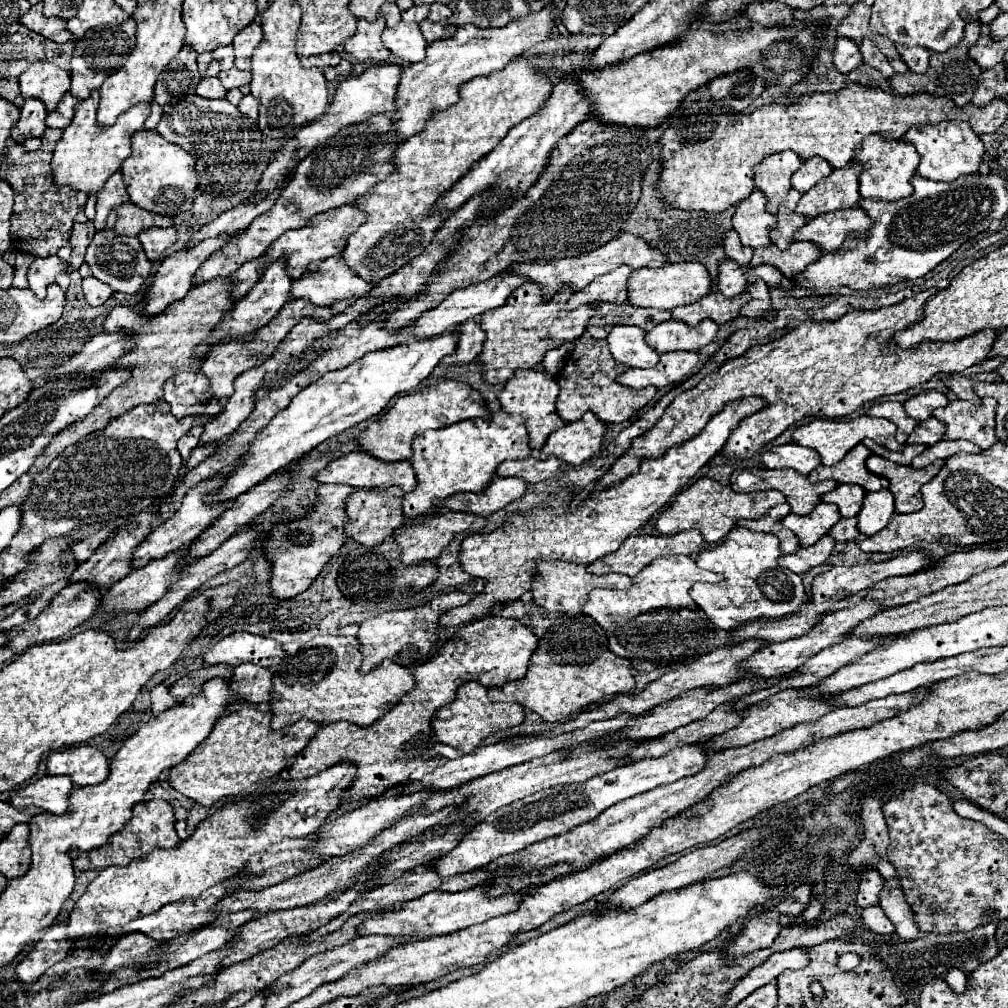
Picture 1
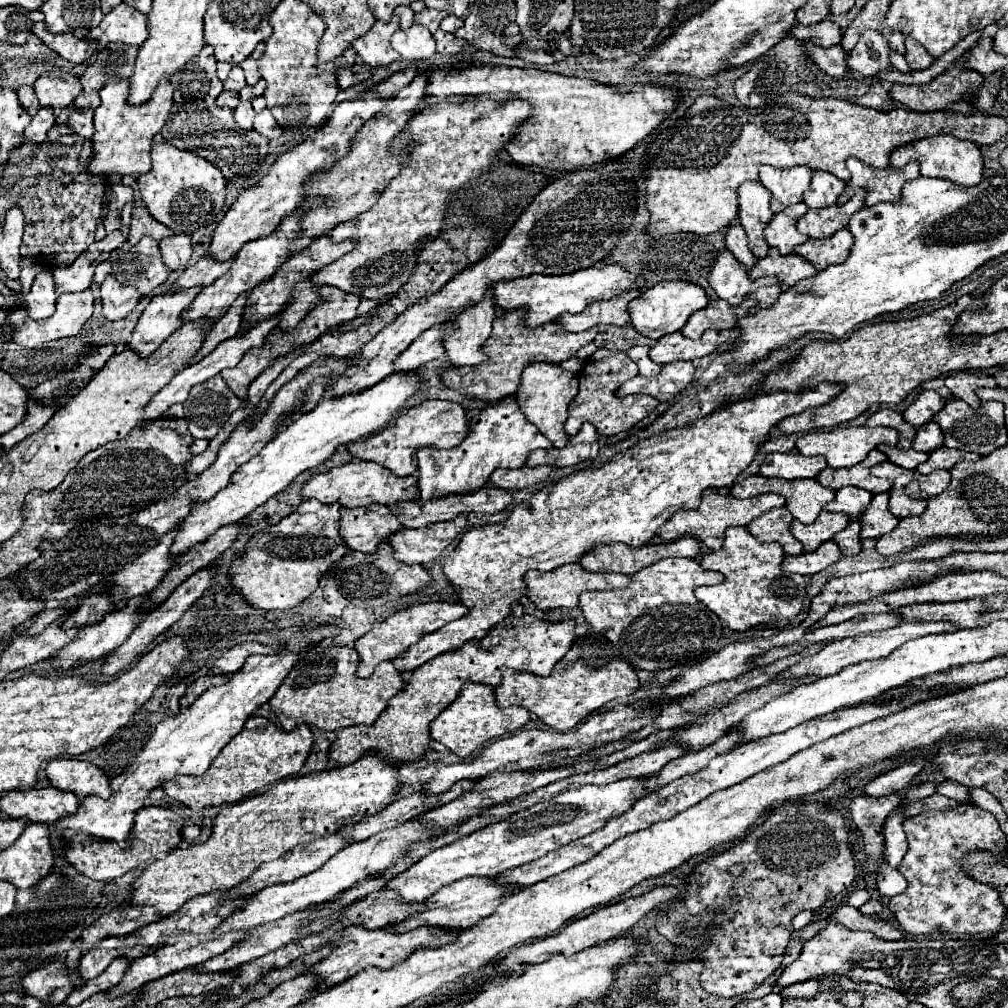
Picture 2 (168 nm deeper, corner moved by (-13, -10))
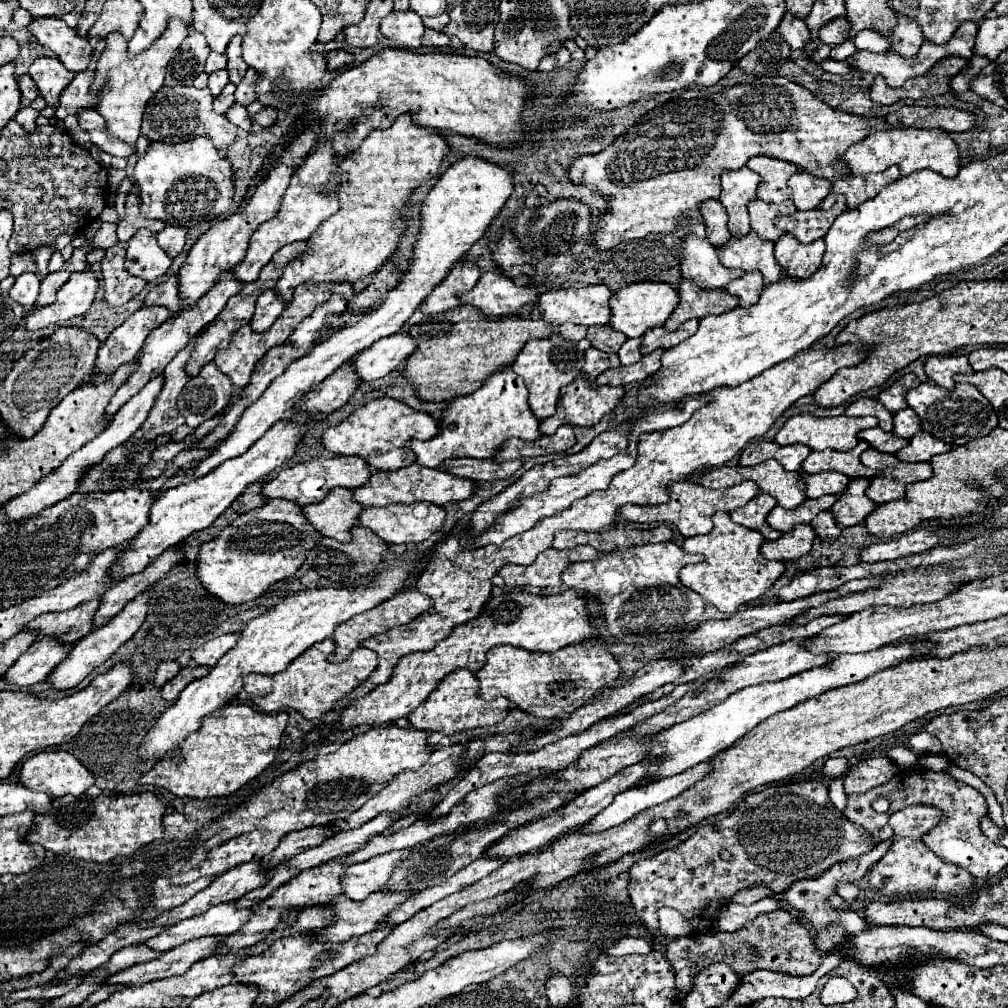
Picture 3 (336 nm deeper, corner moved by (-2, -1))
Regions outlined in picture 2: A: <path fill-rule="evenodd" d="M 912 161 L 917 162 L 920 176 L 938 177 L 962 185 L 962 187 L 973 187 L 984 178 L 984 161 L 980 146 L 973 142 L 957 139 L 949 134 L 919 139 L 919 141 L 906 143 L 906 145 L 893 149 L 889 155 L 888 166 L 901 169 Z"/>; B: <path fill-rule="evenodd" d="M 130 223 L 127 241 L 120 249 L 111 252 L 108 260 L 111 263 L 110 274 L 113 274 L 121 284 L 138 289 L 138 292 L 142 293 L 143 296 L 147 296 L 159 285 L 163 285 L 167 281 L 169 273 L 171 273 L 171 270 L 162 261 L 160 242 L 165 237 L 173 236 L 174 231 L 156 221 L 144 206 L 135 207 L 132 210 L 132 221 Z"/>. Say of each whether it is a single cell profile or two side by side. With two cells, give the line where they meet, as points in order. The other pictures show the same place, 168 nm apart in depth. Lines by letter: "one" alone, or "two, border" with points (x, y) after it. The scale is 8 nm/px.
A: one
B: two, border (160, 241), (146, 235), (134, 244), (126, 242)

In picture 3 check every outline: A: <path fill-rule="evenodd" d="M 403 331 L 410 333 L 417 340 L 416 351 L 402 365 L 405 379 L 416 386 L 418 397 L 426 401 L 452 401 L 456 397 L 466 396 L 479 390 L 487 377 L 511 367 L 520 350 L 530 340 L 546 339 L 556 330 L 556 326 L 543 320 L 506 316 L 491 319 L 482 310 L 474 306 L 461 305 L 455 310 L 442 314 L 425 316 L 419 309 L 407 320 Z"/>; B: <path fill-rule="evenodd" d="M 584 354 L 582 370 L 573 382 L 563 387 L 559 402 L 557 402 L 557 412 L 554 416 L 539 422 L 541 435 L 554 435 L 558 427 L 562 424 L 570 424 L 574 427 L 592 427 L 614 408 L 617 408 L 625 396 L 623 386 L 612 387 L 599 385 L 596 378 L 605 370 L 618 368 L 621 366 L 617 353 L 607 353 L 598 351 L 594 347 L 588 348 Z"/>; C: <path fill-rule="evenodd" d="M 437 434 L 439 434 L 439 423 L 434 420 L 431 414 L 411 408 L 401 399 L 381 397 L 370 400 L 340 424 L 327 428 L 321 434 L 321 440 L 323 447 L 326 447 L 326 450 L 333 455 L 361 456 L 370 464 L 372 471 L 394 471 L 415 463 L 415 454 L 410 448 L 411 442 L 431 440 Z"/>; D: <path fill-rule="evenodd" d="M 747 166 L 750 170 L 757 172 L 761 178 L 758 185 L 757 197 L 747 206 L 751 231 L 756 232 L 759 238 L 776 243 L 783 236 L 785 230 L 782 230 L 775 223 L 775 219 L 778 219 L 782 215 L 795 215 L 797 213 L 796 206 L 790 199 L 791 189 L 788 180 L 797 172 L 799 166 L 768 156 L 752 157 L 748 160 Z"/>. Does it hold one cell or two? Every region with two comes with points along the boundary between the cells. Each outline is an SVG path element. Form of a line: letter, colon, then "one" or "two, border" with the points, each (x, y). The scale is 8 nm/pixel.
A: one
B: one
C: one
D: two, border (757, 197), (764, 201), (772, 202), (789, 199)

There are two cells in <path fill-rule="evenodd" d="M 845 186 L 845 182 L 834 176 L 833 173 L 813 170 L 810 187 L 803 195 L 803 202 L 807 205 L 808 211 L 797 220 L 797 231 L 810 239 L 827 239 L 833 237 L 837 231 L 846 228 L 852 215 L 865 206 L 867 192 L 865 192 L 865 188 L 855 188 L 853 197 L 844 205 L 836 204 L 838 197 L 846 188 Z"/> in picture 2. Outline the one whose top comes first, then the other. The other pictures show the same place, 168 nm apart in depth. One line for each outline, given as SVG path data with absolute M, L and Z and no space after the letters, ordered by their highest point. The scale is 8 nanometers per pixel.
M813 170L810 187L803 195L803 202L808 209L826 209L836 204L845 186L845 182L834 176L833 173Z
M855 188L854 195L844 205L833 204L826 209L808 209L797 220L799 233L810 239L827 239L846 228L852 215L865 206L865 188Z

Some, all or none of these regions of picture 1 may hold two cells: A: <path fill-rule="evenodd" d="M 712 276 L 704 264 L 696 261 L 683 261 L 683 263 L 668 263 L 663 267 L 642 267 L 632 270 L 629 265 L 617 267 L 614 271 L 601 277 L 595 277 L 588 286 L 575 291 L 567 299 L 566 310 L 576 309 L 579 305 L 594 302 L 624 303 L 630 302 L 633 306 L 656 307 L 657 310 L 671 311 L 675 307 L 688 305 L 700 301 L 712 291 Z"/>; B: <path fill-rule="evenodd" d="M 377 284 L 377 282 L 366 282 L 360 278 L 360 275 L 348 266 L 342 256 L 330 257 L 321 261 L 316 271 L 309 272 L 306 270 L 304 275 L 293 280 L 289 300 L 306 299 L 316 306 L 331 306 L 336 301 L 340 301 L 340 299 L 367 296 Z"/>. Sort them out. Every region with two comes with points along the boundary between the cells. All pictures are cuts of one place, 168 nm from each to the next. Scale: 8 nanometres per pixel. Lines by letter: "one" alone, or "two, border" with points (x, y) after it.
A: two, border (633, 270), (627, 279), (628, 301)
B: one

